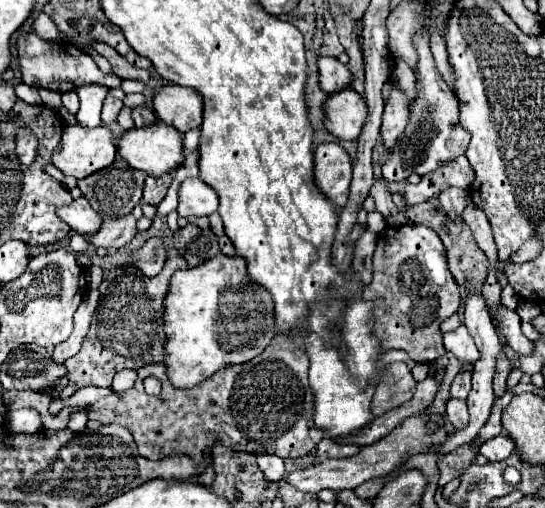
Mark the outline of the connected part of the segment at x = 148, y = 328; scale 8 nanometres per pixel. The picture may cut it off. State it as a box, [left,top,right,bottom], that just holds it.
[62,255,188,397]

